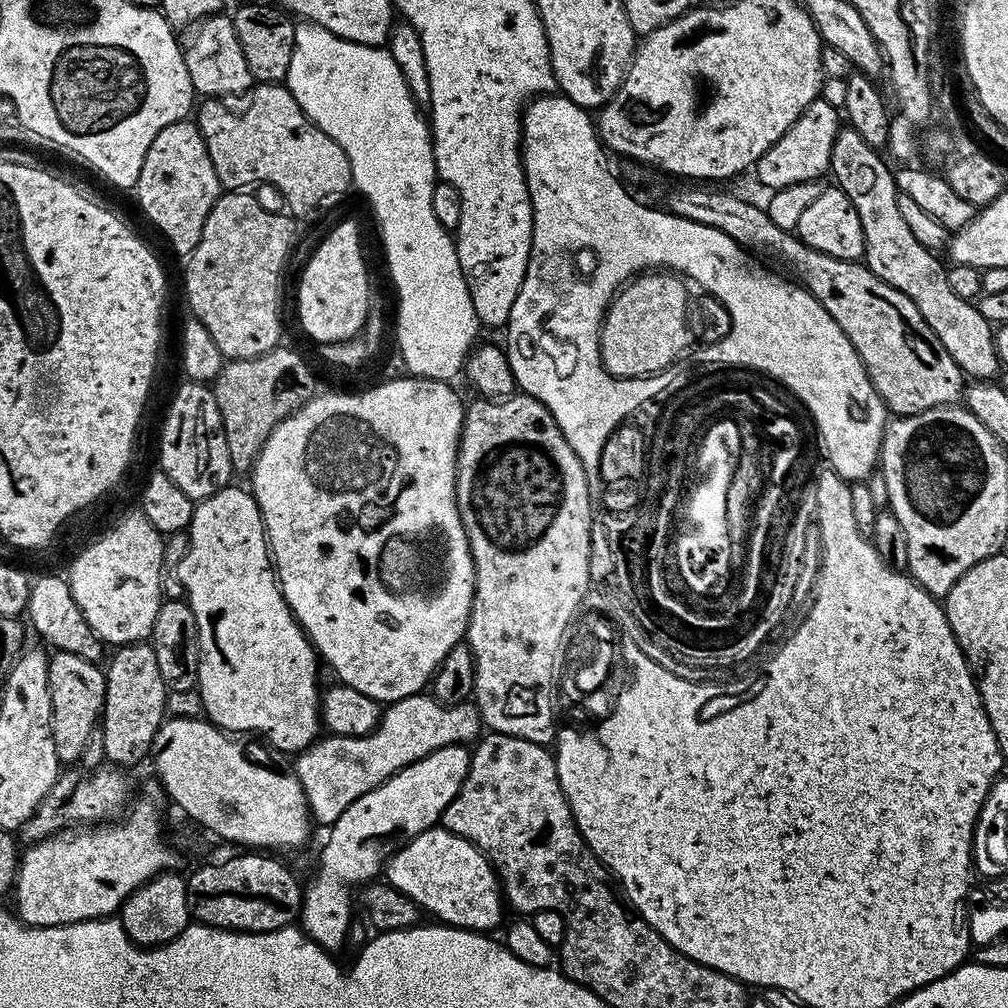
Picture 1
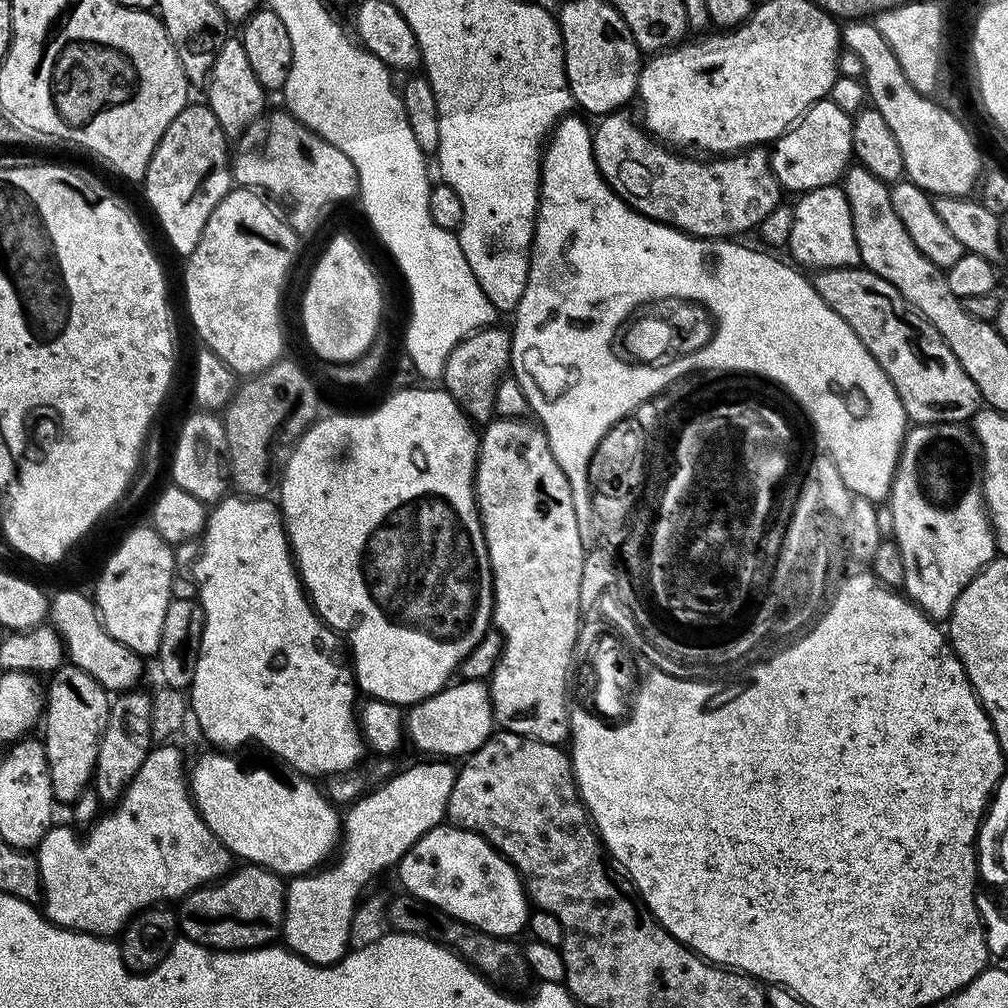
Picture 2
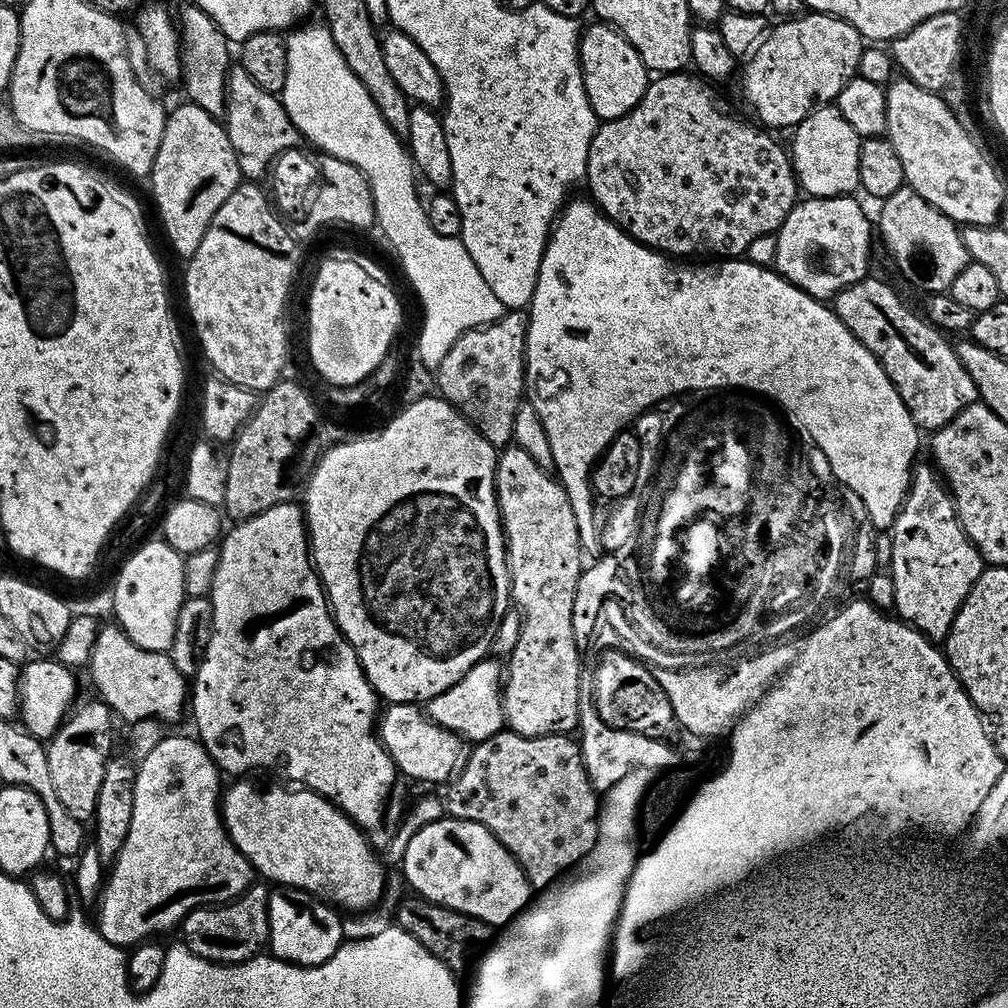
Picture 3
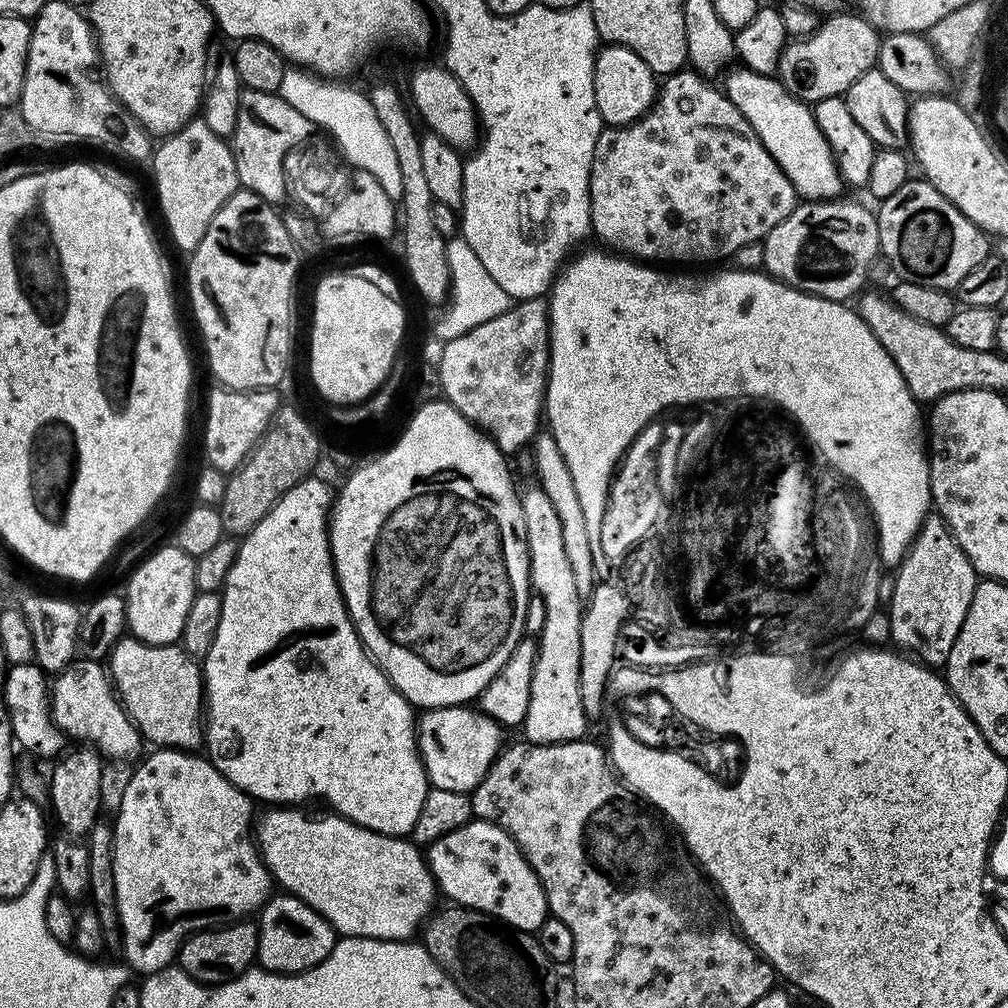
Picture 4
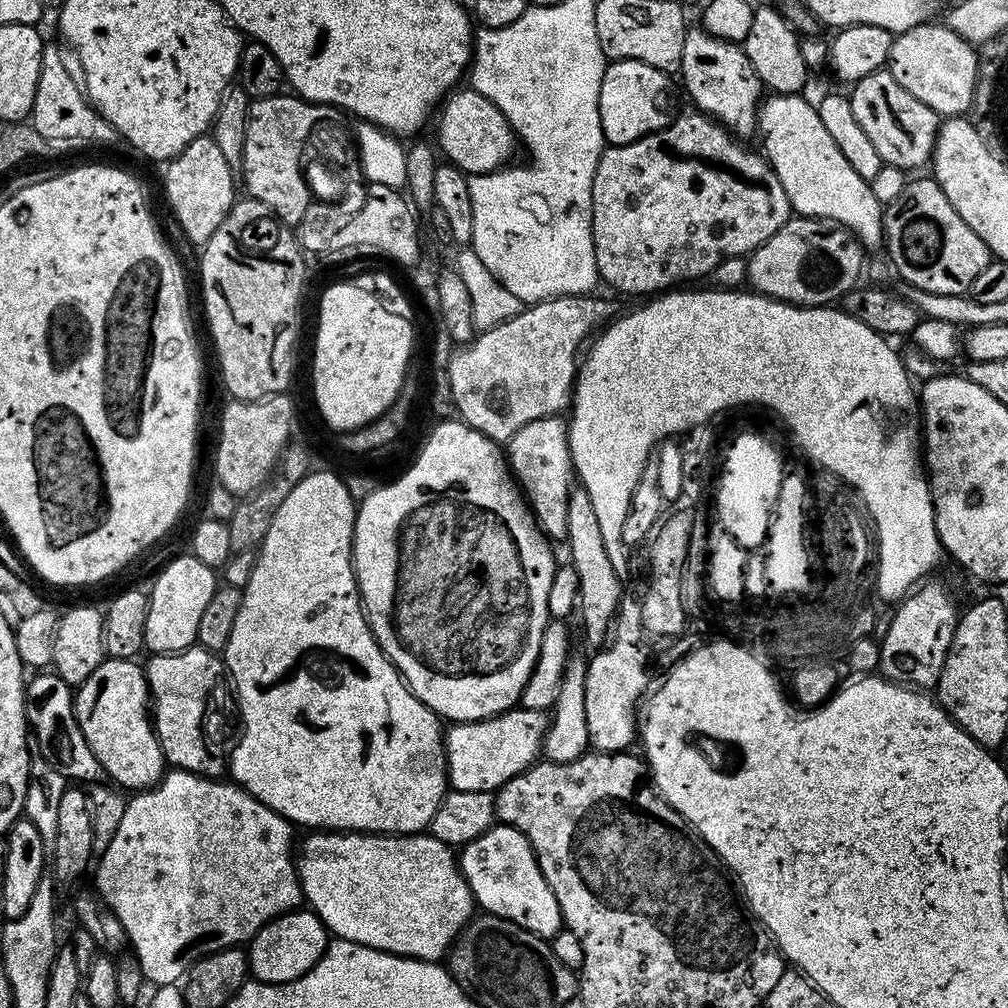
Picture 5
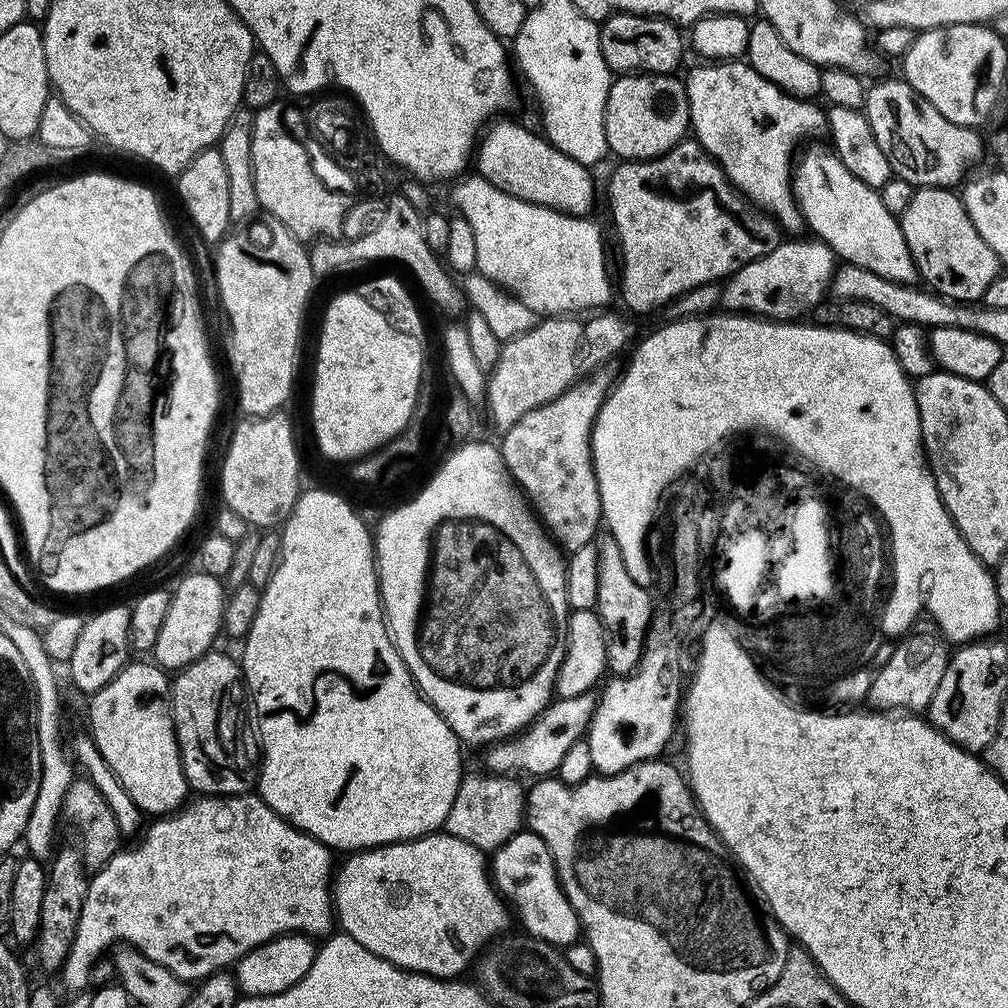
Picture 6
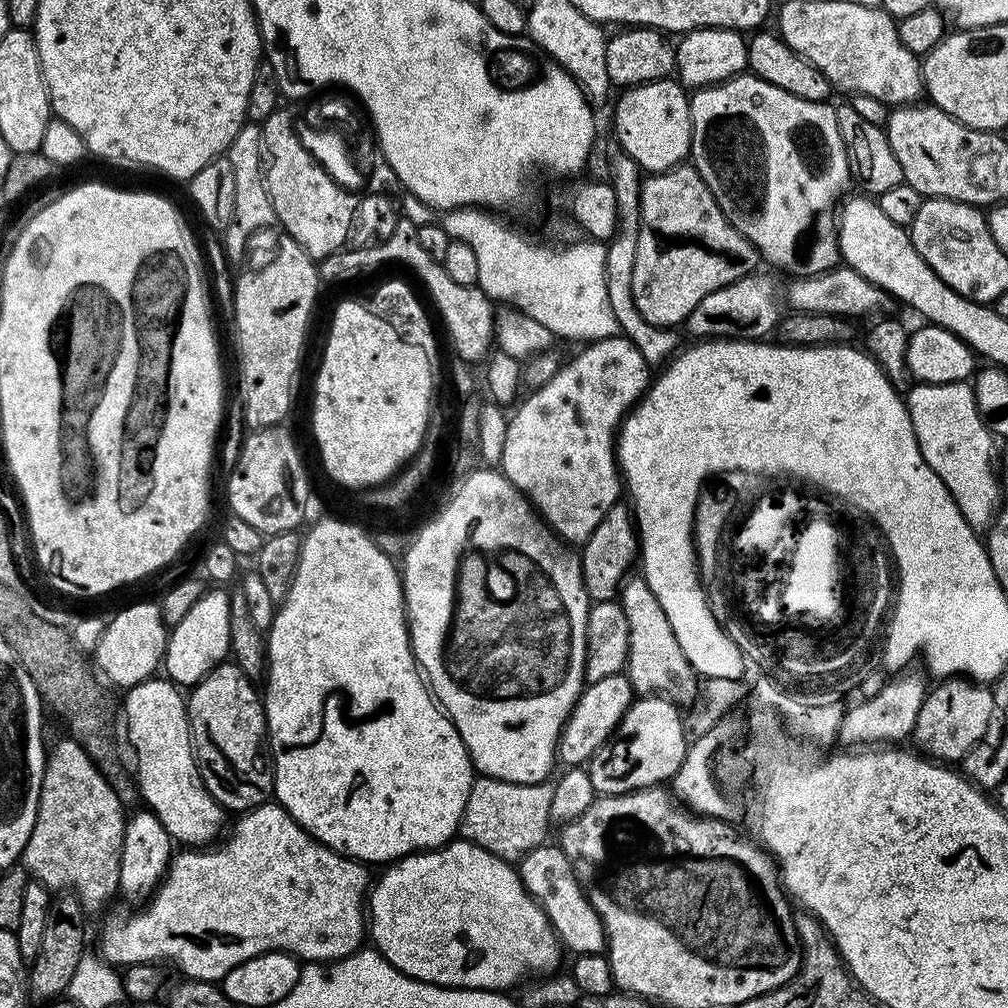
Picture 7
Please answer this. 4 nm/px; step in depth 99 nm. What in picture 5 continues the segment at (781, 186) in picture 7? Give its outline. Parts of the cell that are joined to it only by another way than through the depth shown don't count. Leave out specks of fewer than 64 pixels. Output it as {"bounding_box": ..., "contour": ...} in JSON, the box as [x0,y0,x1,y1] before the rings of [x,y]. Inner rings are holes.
{"bounding_box":[678,27,762,138],"contour":[[[689,27],[686,42],[682,42],[682,58],[678,75],[684,79],[684,88],[693,100],[695,107],[705,116],[711,116],[717,124],[723,124],[733,136],[745,138],[758,128],[758,113],[762,103],[762,85],[758,74],[754,74],[754,66],[750,66],[750,58],[746,58],[743,47],[739,43],[723,40],[717,36],[709,36],[703,27]]]}

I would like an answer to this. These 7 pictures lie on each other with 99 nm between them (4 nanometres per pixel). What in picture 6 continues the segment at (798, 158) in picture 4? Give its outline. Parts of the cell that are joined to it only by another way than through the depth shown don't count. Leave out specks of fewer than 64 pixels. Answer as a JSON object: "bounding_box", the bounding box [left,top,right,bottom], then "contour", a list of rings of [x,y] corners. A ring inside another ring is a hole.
{"bounding_box":[790,152,916,284],"contour":[[[808,152],[801,160],[799,157],[790,176],[807,231],[812,231],[809,233],[815,239],[829,244],[841,261],[874,270],[874,274],[882,274],[882,278],[890,278],[894,282],[916,284],[915,262],[906,246],[899,219],[882,206],[877,189],[854,178],[840,157],[828,152]]]}

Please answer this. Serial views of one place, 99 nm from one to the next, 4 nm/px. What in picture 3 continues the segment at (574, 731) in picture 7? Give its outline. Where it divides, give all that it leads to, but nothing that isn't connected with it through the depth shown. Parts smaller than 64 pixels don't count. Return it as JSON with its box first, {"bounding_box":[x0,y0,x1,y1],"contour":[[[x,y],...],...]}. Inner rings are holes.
{"bounding_box":[378,703,469,784],"contour":[[[389,703],[388,709],[383,709],[382,717],[378,722],[378,735],[384,743],[384,748],[392,755],[392,761],[396,763],[397,769],[404,772],[412,780],[421,780],[424,784],[444,784],[460,775],[460,771],[468,761],[469,745],[458,734],[438,726],[426,714],[425,709],[419,703],[415,704],[394,704]]]}

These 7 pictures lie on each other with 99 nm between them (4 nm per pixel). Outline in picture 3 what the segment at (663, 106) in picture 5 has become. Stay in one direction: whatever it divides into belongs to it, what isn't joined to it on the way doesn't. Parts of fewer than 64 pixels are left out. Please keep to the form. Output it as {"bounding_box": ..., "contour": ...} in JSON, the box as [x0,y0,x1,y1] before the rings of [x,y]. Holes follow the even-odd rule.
{"bounding_box":[578,23,650,122],"contour":[[[595,23],[583,29],[578,47],[586,98],[594,110],[597,121],[603,122],[618,118],[634,106],[638,106],[648,89],[650,70],[644,65],[638,50],[619,30],[611,24]]]}

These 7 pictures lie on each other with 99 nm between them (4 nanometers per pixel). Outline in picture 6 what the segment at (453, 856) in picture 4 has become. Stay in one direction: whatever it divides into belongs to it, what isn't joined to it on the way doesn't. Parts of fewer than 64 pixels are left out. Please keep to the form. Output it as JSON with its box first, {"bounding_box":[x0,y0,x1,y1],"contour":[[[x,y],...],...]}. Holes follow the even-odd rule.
{"bounding_box":[490,830,581,950],"contour":[[[521,830],[510,838],[501,848],[491,853],[490,875],[496,891],[509,909],[520,919],[525,933],[544,940],[547,944],[561,950],[581,939],[580,919],[570,906],[560,885],[554,866],[554,858],[542,838],[531,830]]]}

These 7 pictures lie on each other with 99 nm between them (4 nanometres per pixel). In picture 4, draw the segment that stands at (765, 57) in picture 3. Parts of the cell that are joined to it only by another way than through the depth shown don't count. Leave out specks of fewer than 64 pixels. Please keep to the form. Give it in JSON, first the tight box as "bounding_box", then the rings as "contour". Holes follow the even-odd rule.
{"bounding_box":[778,14,881,106],"contour":[[[832,14],[815,32],[803,38],[793,39],[784,45],[780,56],[778,79],[790,95],[809,106],[815,106],[822,98],[844,96],[862,78],[873,71],[880,59],[881,33],[863,15],[836,16]]]}

